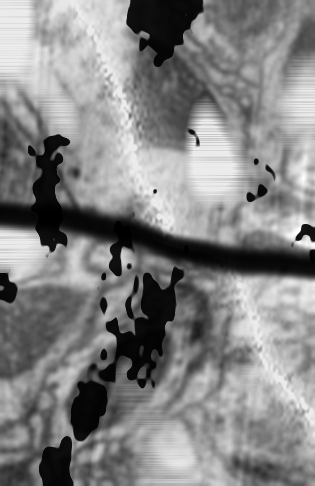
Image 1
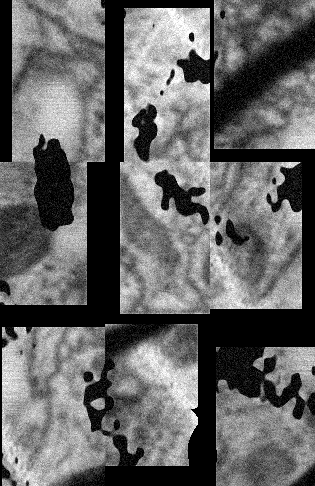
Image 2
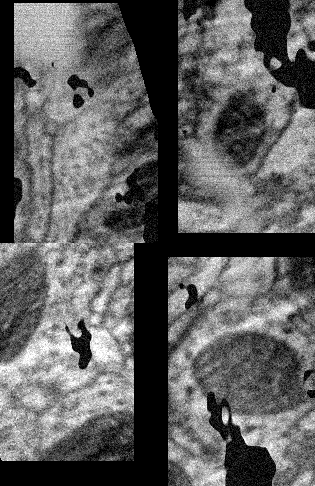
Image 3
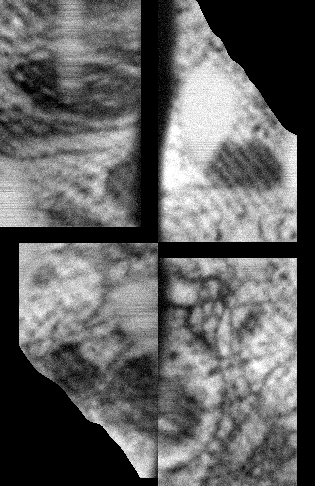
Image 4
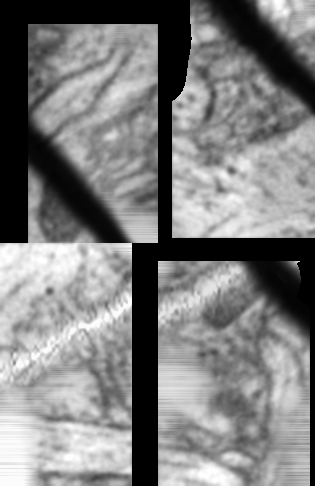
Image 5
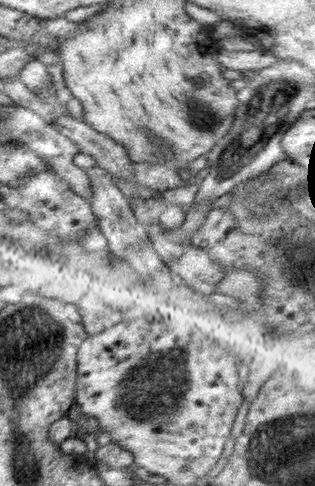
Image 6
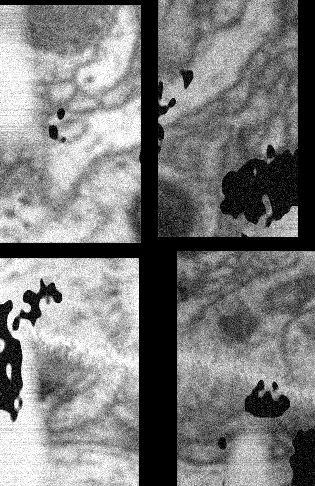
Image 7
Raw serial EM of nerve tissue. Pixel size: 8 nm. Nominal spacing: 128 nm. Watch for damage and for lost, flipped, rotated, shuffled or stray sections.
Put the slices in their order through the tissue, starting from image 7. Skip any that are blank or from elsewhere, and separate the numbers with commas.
7, 5, 4, 1, 2, 3, 6

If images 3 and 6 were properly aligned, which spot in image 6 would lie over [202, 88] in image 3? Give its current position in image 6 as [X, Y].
[199, 53]

